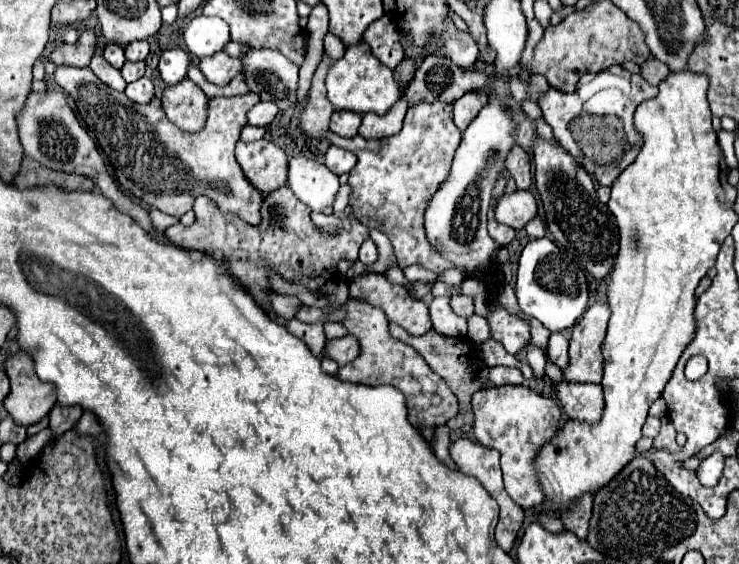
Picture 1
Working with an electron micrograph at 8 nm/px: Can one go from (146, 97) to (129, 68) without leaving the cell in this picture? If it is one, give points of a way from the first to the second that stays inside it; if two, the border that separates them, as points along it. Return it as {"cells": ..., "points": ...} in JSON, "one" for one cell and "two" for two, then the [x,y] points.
{"cells":"two","points":[[127,84],[133,83],[134,81],[137,81],[138,79],[141,79],[143,76],[145,76]]}

